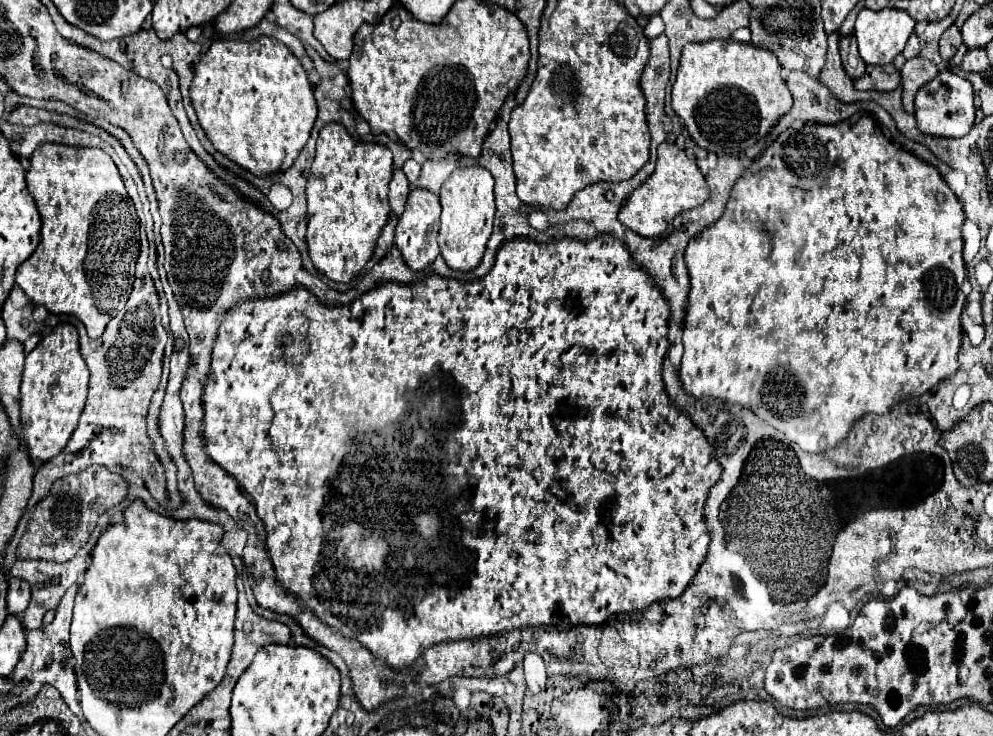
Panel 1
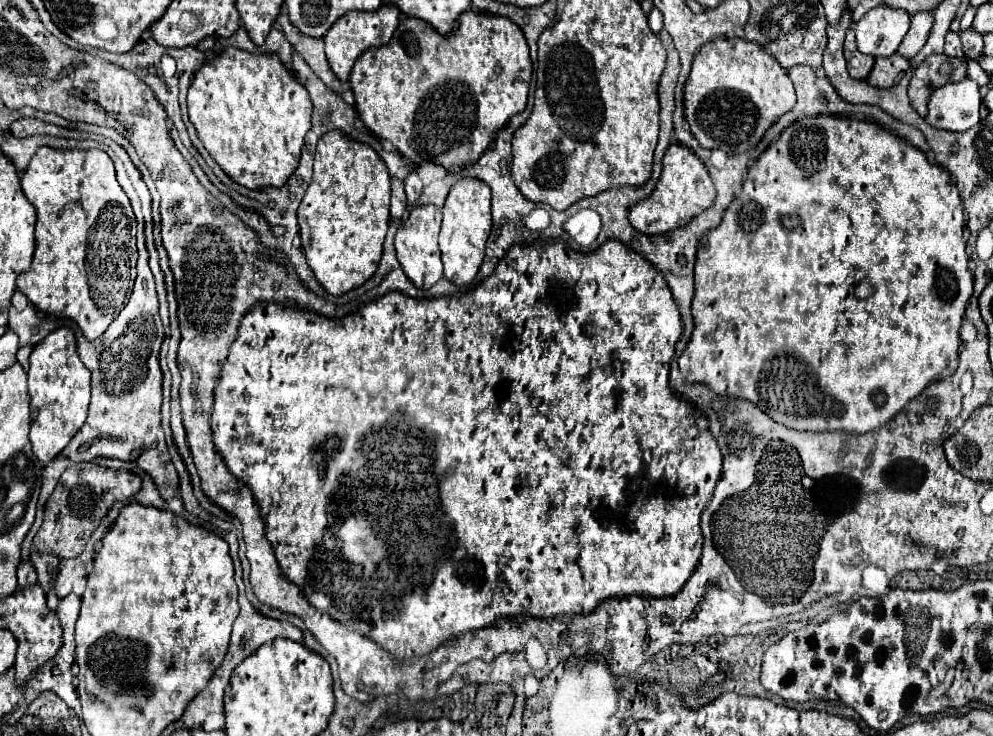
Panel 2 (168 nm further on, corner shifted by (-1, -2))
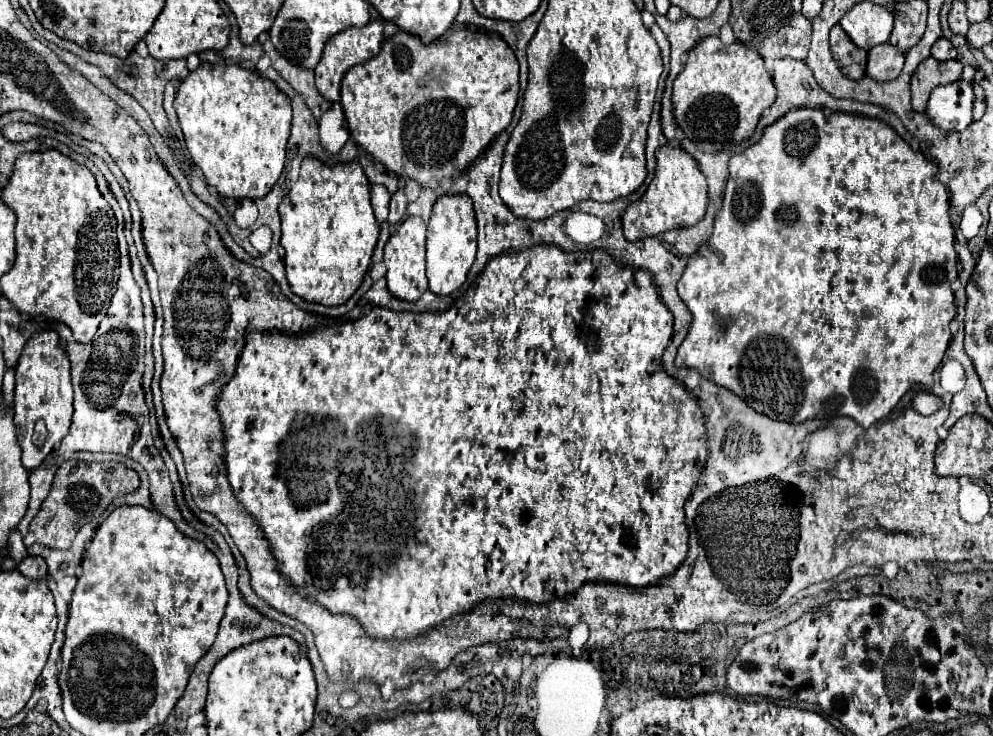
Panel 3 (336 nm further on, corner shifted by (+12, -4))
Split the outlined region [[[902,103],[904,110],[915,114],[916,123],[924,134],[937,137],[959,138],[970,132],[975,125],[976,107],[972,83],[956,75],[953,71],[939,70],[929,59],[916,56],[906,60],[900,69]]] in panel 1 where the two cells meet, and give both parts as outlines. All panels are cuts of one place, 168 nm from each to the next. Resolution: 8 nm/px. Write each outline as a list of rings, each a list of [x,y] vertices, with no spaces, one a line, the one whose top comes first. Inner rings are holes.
[[[916,56],[906,60],[899,72],[904,110],[915,114],[915,95],[921,87],[927,86],[927,83],[939,75],[939,67],[929,59]]]
[[[939,70],[932,82],[927,83],[915,95],[915,118],[917,126],[924,134],[937,137],[959,138],[970,132],[975,125],[976,107],[973,95],[975,94],[972,83],[956,75],[953,71]]]

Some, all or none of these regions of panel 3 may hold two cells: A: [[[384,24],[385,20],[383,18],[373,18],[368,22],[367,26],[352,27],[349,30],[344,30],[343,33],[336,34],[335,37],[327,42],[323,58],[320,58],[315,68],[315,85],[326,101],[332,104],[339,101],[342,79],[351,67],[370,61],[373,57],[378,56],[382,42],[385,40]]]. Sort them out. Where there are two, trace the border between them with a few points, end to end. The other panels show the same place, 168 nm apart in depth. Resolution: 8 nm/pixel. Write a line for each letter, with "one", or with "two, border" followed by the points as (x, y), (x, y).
A: one

